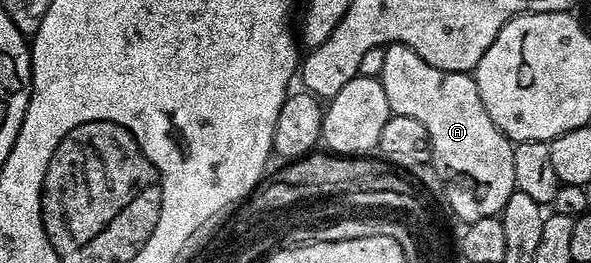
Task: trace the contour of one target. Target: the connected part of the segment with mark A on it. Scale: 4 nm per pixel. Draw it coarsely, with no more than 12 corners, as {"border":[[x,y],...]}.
{"border":[[384,49],[391,114],[428,128],[462,224],[501,215],[514,146],[469,73]]}

